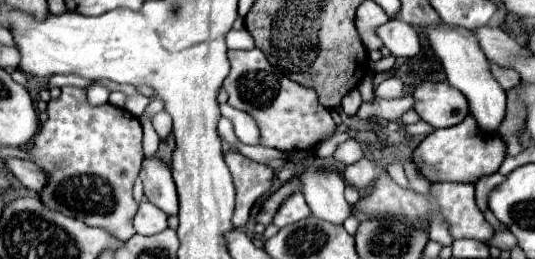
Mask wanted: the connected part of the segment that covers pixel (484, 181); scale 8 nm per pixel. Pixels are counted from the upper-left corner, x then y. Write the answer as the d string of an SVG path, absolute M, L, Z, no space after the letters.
M494 173L490 177L482 177L480 181L476 181L476 203L478 207L484 211L488 207L488 193L500 185L504 181L504 177L500 173Z

